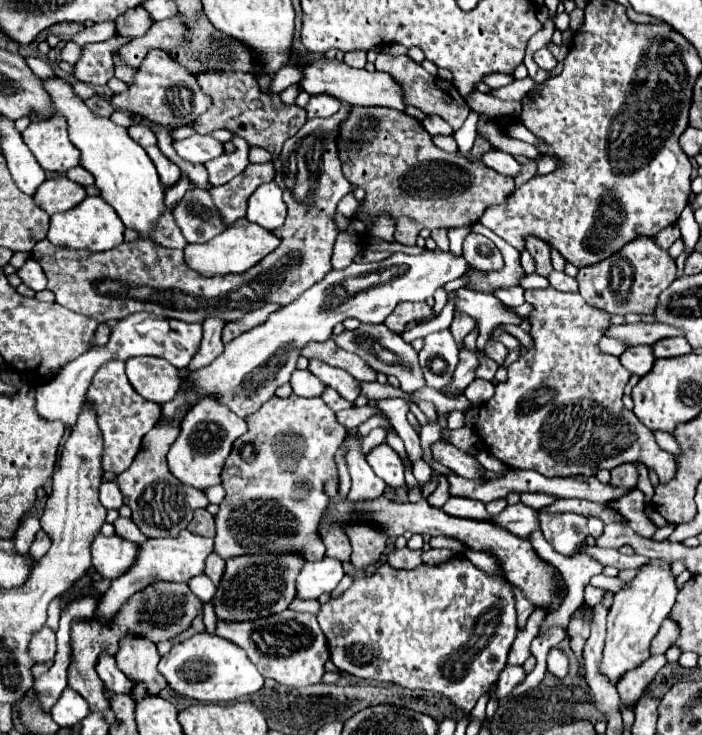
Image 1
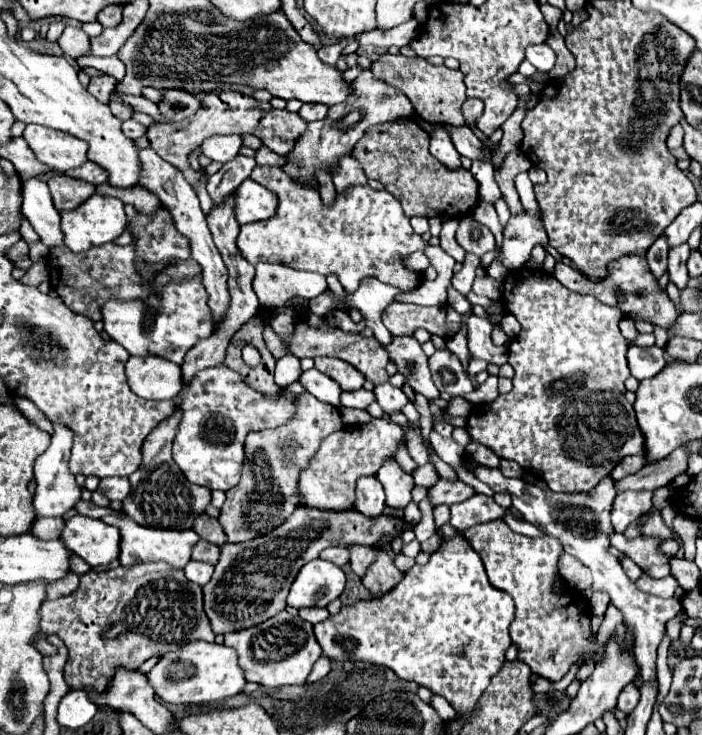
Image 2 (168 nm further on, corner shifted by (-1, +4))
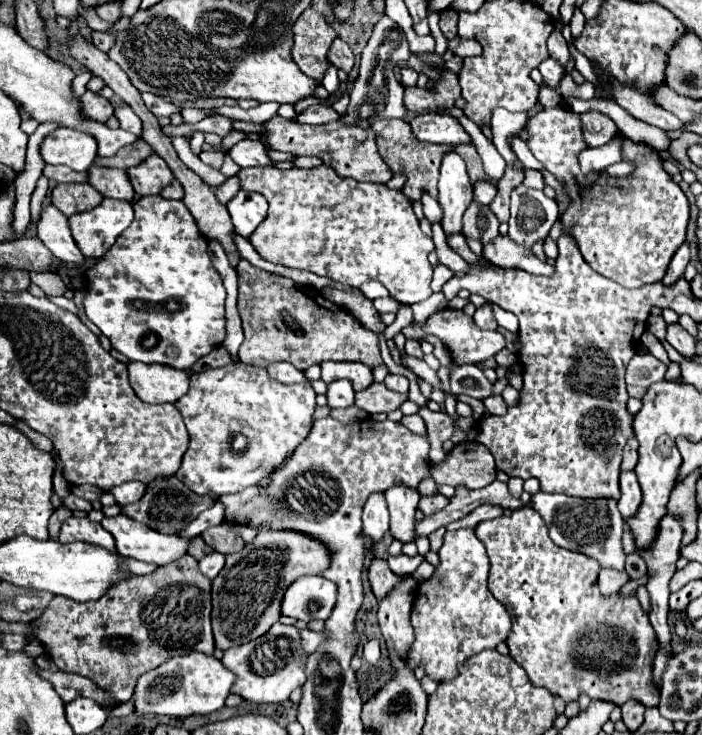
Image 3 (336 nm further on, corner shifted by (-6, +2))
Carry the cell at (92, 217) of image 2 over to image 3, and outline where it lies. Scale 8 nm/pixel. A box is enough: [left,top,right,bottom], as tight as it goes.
[68,199,134,259]

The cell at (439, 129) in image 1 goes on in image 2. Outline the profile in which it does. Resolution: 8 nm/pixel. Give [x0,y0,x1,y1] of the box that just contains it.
[431,123,461,169]

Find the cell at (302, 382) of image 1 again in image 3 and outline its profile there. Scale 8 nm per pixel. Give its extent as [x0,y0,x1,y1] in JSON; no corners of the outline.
[328,379,354,407]

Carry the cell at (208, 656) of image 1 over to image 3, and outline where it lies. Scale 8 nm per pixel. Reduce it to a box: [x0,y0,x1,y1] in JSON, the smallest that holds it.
[134,653,234,717]

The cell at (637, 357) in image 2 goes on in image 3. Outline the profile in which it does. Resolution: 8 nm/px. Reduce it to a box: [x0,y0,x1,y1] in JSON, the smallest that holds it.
[626,353,668,387]

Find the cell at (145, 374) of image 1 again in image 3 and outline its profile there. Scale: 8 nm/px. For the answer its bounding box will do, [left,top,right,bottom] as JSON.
[128,363,190,403]

